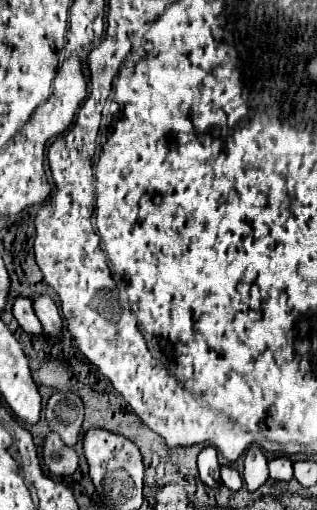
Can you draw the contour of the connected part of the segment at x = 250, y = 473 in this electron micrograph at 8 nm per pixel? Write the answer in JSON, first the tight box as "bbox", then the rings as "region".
{"bbox":[242,445,268,491],"region":[[[252,445],[246,451],[242,479],[250,491],[256,491],[260,485],[268,481],[268,459],[258,445]]]}

